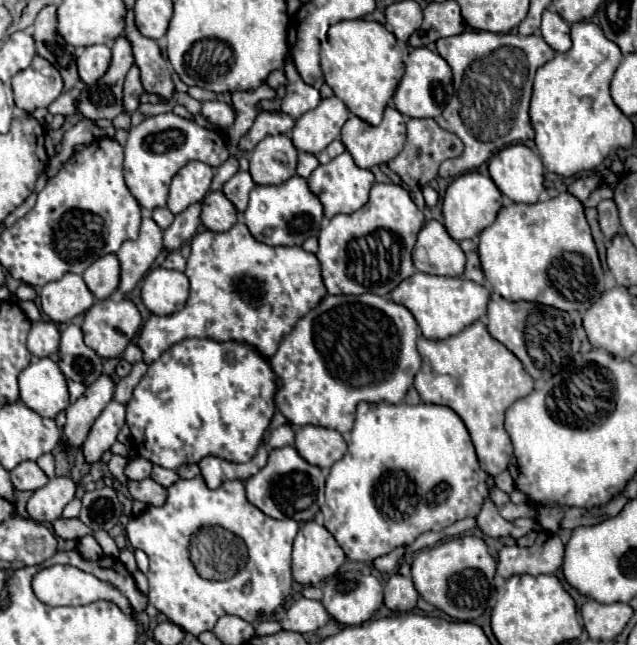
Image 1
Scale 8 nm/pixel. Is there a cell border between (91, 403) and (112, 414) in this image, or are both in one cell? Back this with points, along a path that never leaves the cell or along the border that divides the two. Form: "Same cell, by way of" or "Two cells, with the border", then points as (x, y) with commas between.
Two cells, with the border (83, 445), (96, 418), (100, 416), (102, 410), (114, 399)

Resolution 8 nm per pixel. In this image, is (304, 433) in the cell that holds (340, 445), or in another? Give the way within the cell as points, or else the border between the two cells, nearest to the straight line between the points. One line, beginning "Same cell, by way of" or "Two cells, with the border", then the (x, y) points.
Same cell, by way of (331, 440)

